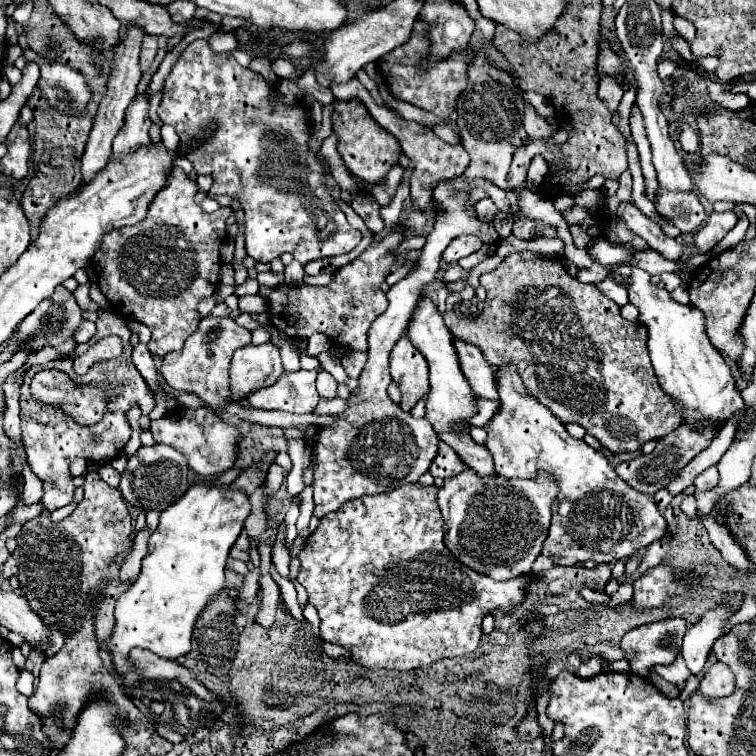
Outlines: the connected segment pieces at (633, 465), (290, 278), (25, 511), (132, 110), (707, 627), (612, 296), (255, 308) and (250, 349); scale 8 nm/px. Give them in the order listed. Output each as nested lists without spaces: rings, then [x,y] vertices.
[[[679,426],[673,434],[661,438],[661,442],[657,442],[657,448],[651,454],[637,456],[637,458],[633,458],[629,462],[621,462],[621,464],[615,466],[615,472],[631,488],[653,496],[657,490],[665,488],[665,484],[669,484],[669,480],[673,480],[673,476],[677,476],[677,472],[681,468],[685,468],[701,450],[705,450],[705,446],[711,444],[715,434],[717,432],[709,432],[709,436],[697,436],[697,432],[689,432],[689,428]]]
[[[293,260],[291,264],[285,266],[285,284],[299,286],[299,284],[303,284],[303,276],[305,276],[303,266],[297,264],[297,260]]]
[[[19,500],[19,502],[17,502],[17,506],[11,510],[11,524],[15,524],[15,522],[21,522],[21,524],[25,524],[27,520],[31,520],[31,518],[39,516],[43,509],[44,507],[42,504],[25,506],[25,504]]]
[[[149,92],[135,94],[133,102],[129,104],[125,112],[125,124],[121,126],[115,142],[113,142],[113,154],[129,154],[141,144],[149,144],[151,138],[147,134],[151,126],[149,120]]]
[[[733,598],[723,602],[719,608],[707,612],[701,622],[691,626],[683,640],[683,660],[691,674],[699,674],[705,668],[707,654],[711,652],[713,642],[721,636],[721,628],[725,622],[741,608],[741,600]]]
[[[607,274],[607,278],[603,280],[603,282],[599,282],[599,284],[595,284],[597,286],[597,290],[601,292],[601,294],[605,294],[609,300],[613,300],[617,306],[625,306],[629,300],[627,300],[627,286],[625,284],[621,284],[621,282],[617,282],[617,280],[613,280],[613,276],[611,274]]]
[[[259,294],[239,296],[239,310],[249,312],[249,314],[253,314],[253,312],[261,314],[261,312],[267,312],[267,304],[265,304],[265,300],[261,300]]]
[[[273,344],[245,346],[233,354],[229,366],[229,392],[231,400],[239,402],[251,392],[271,386],[281,376],[281,356]]]

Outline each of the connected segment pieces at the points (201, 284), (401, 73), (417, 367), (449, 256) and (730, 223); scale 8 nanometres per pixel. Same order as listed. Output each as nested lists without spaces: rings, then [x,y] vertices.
[[[175,168],[165,190],[149,206],[147,218],[141,224],[109,232],[91,262],[99,290],[109,300],[111,310],[151,330],[147,348],[155,356],[183,348],[199,324],[197,304],[217,290],[221,270],[219,248],[227,238],[225,222],[233,208],[219,208],[207,214],[195,202],[197,190],[197,182],[181,168]]]
[[[417,20],[414,24],[413,36],[407,40],[407,44],[401,44],[393,52],[385,54],[379,60],[379,66],[381,66],[385,82],[389,84],[391,94],[397,100],[409,102],[409,104],[419,106],[423,110],[429,110],[441,118],[449,118],[455,110],[457,96],[463,92],[463,88],[469,82],[467,80],[467,66],[475,58],[475,52],[469,46],[469,48],[465,48],[465,52],[463,50],[453,52],[445,60],[433,62],[433,64],[427,64],[427,56],[429,56],[429,24],[423,20]]]
[[[403,336],[393,348],[389,372],[401,390],[399,406],[405,412],[429,394],[429,370],[425,358],[413,348],[413,344],[409,344],[409,336]]]
[[[457,236],[455,240],[451,240],[451,244],[445,248],[443,252],[443,260],[453,264],[459,262],[461,258],[477,252],[483,246],[483,242],[477,236]]]
[[[733,210],[713,212],[707,218],[705,226],[695,234],[695,246],[701,252],[711,252],[735,224],[737,224],[737,216]]]

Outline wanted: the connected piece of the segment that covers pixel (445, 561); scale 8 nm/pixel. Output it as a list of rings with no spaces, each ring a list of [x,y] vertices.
[[[405,484],[405,488],[399,488],[397,492],[387,492],[381,496],[363,496],[357,500],[351,500],[349,504],[343,504],[337,512],[331,512],[329,516],[321,518],[319,528],[305,540],[303,550],[299,552],[299,574],[297,580],[303,584],[303,588],[309,594],[309,604],[317,608],[317,614],[321,618],[321,638],[325,642],[341,644],[353,652],[353,662],[365,666],[365,668],[387,668],[387,670],[415,670],[419,666],[429,666],[433,662],[439,662],[443,658],[457,658],[463,654],[471,654],[479,640],[481,640],[481,620],[485,614],[495,614],[497,610],[511,612],[517,604],[523,602],[525,592],[529,590],[529,584],[533,580],[539,580],[539,574],[529,572],[523,576],[517,576],[513,580],[497,582],[485,574],[479,574],[465,564],[461,564],[443,544],[443,520],[437,506],[437,488],[435,486],[421,486],[421,484]]]

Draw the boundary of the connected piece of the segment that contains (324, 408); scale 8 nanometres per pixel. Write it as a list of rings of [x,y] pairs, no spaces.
[[[336,397],[334,399],[320,398],[314,412],[319,415],[341,414],[348,406],[347,400]]]

